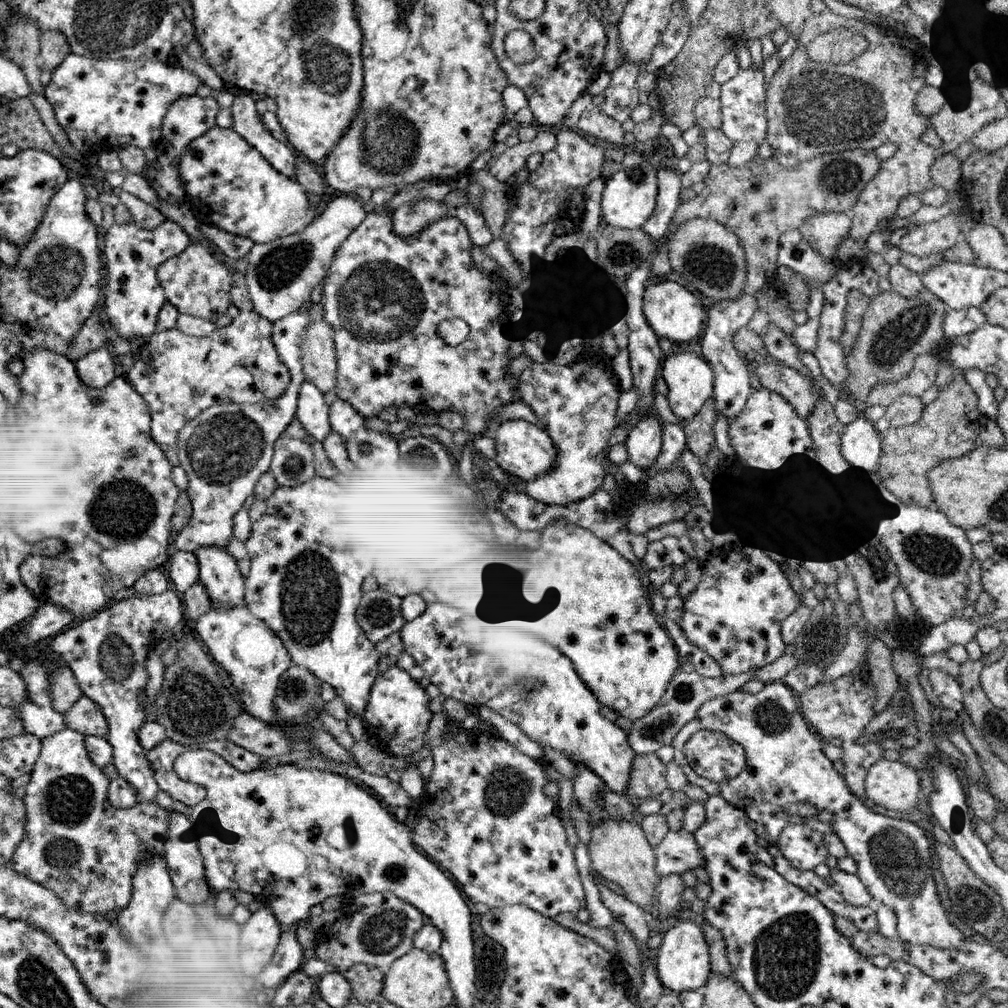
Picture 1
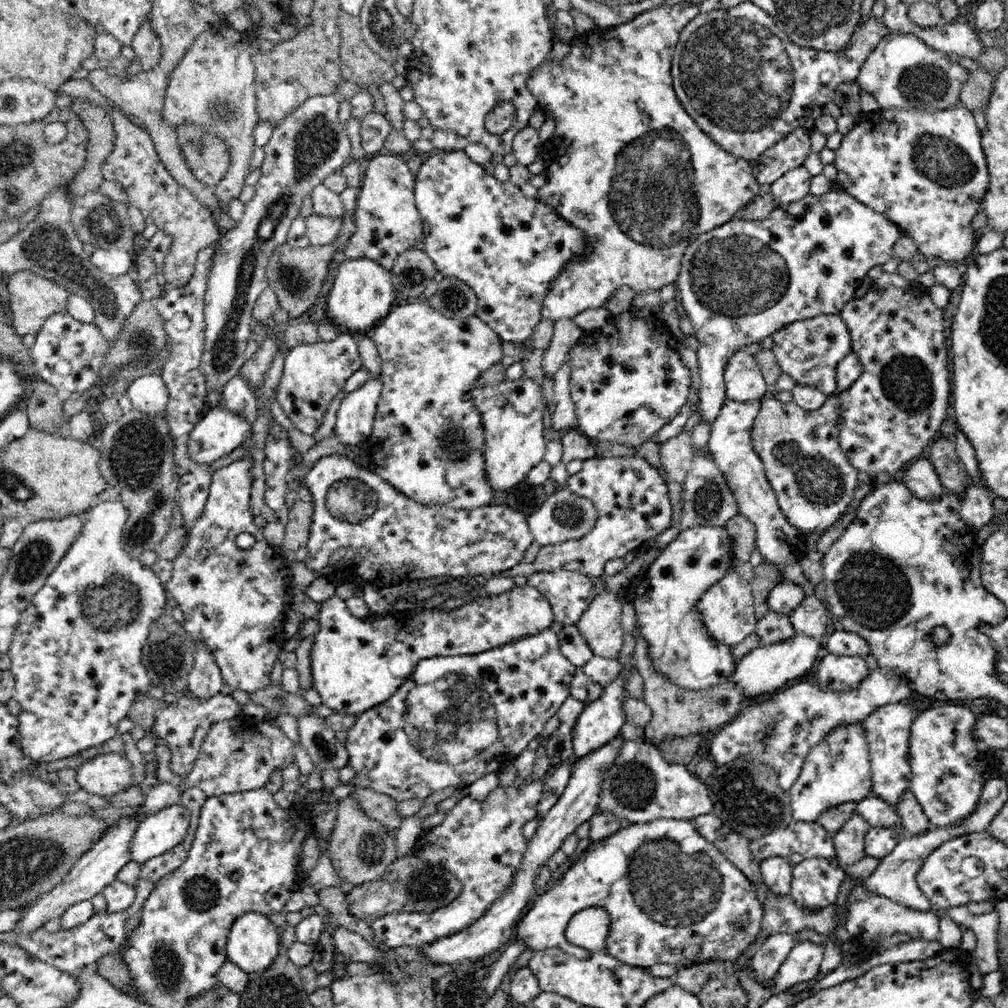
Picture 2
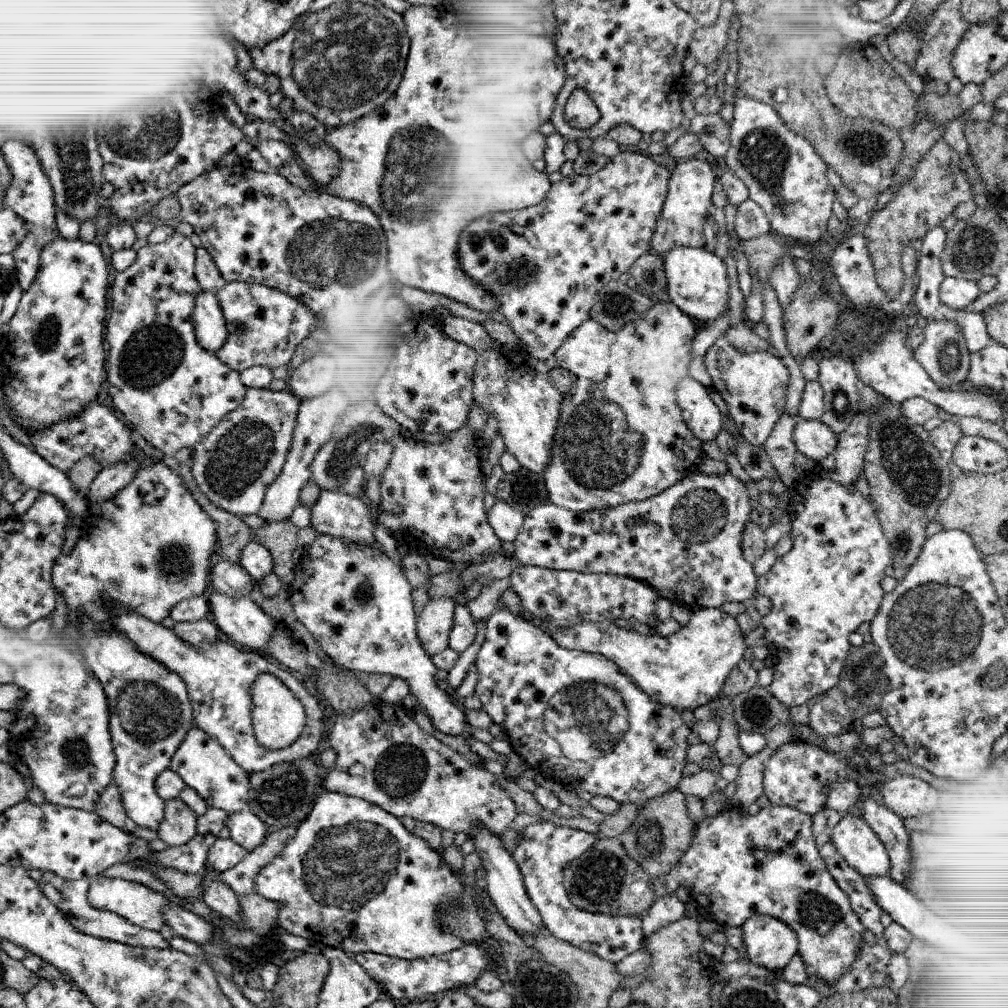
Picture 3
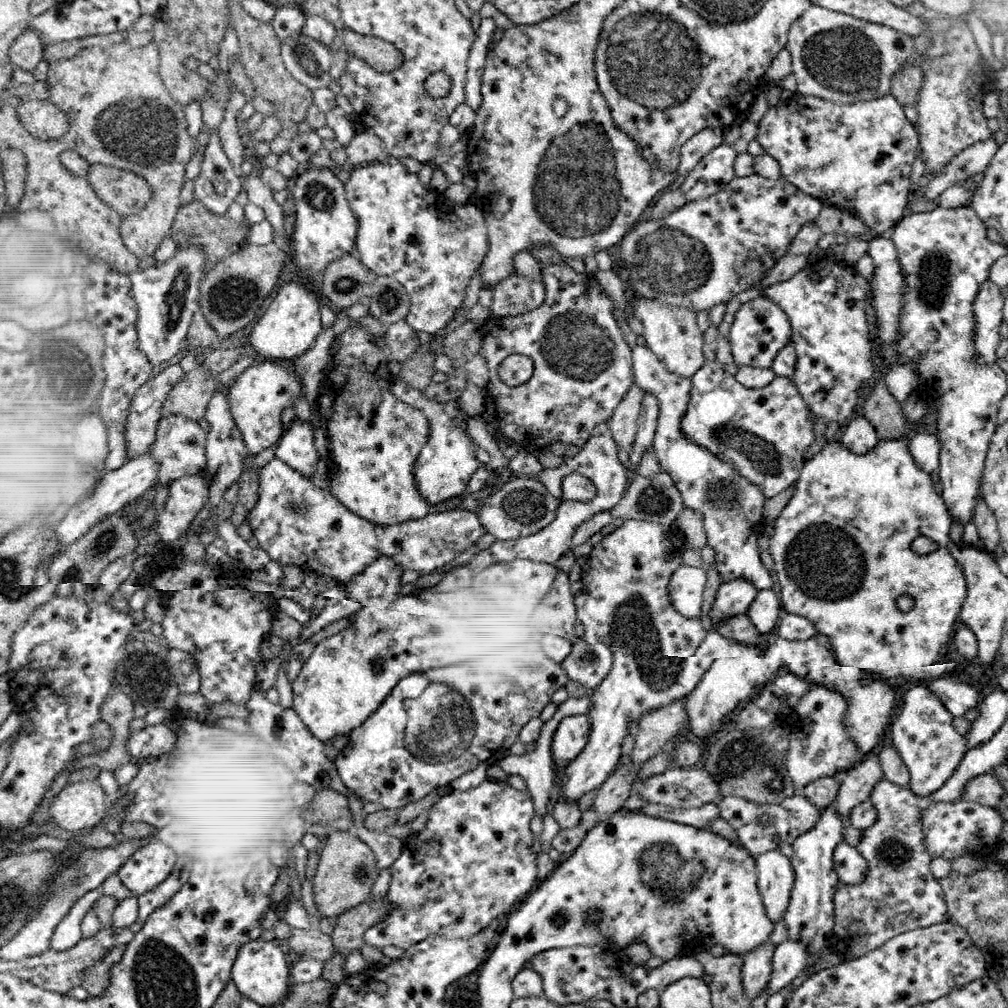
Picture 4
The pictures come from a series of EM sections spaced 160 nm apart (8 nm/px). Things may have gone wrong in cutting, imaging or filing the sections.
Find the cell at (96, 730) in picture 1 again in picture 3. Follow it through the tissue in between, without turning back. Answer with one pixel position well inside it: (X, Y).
(178, 825)

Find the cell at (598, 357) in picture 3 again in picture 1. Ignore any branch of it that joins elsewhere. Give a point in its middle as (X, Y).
(577, 402)

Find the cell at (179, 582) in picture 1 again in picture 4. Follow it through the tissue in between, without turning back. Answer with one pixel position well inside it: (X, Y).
(764, 612)

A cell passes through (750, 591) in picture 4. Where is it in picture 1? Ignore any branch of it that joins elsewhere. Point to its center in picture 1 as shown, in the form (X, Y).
(216, 571)

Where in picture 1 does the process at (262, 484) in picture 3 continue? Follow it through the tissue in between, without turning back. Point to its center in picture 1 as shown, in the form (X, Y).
(178, 375)

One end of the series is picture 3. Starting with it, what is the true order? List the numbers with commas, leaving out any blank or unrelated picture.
3, 2, 4, 1

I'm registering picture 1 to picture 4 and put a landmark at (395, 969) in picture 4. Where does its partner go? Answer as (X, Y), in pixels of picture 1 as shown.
(557, 932)

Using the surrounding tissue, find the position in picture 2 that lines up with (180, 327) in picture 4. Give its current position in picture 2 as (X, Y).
(248, 310)

